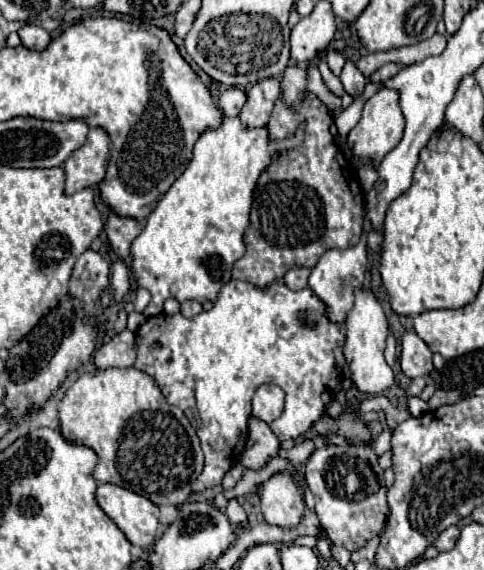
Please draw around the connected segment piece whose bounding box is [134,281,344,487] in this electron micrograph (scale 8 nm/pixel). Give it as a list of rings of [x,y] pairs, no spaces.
[[[230,281],[220,289],[210,311],[202,311],[194,317],[184,317],[182,313],[160,313],[158,319],[150,317],[136,333],[138,359],[134,365],[156,379],[170,405],[184,411],[198,433],[206,457],[198,479],[206,487],[216,487],[222,483],[226,471],[240,461],[240,453],[246,447],[252,393],[264,383],[274,383],[284,389],[286,409],[272,423],[272,431],[280,441],[296,439],[324,415],[326,405],[340,391],[340,371],[334,361],[334,347],[342,343],[344,333],[340,331],[340,325],[326,319],[324,303],[320,303],[308,287],[302,291],[290,291],[284,283],[272,283],[266,291],[260,291],[252,283]]]

